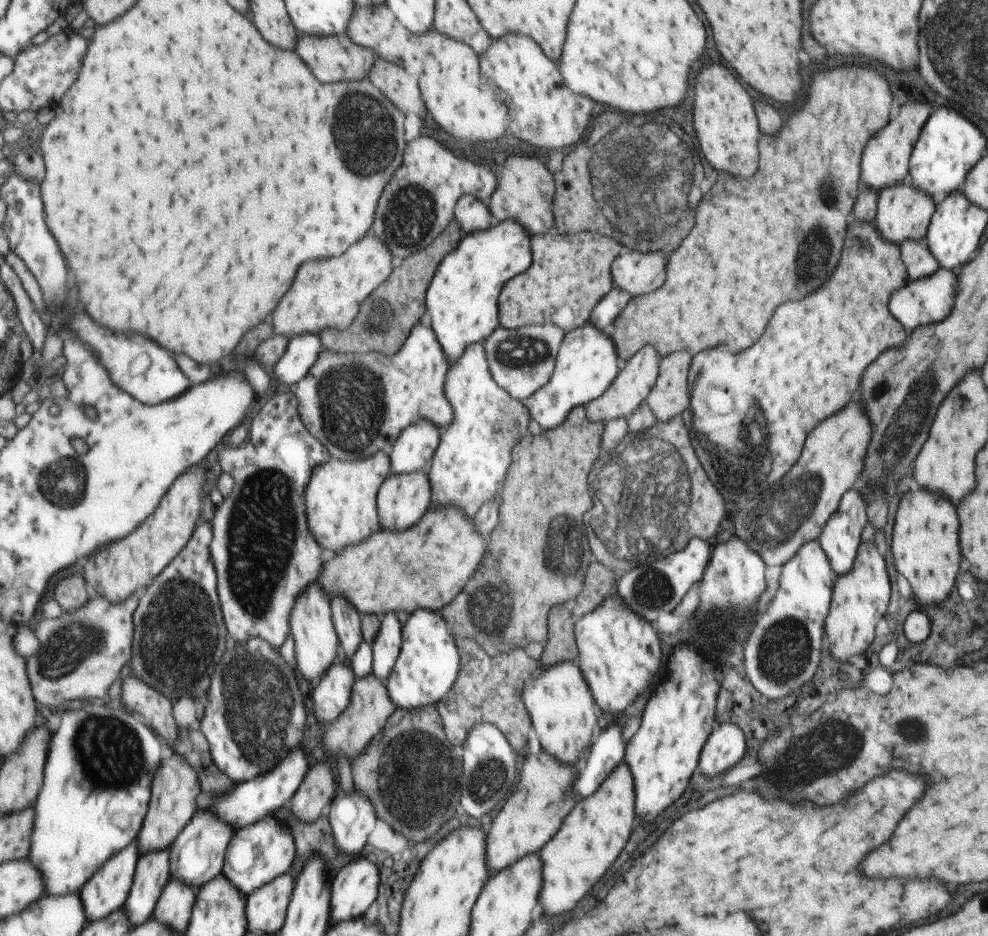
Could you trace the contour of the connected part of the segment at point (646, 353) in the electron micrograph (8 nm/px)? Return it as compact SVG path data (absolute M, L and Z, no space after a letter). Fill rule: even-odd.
M651 346L640 348L631 359L623 363L620 374L616 376L616 382L609 386L603 395L593 400L593 404L587 403L583 406L588 420L608 423L609 420L617 418L629 418L635 408L647 399L649 390L652 390L651 386L655 386L657 362L659 362L659 358Z

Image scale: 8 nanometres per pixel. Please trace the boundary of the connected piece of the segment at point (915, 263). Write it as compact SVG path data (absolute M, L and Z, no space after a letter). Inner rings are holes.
M904 240L899 244L902 260L908 270L908 280L927 278L939 268L937 260L927 250L924 240Z

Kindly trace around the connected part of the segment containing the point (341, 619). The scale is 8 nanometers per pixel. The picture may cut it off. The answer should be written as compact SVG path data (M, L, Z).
M345 596L332 597L333 620L336 623L337 634L341 637L341 646L346 660L349 660L361 644L361 632L359 632L359 616Z

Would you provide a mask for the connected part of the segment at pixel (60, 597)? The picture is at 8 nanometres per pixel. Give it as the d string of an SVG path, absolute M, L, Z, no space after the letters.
M83 573L73 574L67 578L63 578L54 589L56 602L64 612L77 610L85 602L89 602L91 594L92 589L87 584L86 577Z

